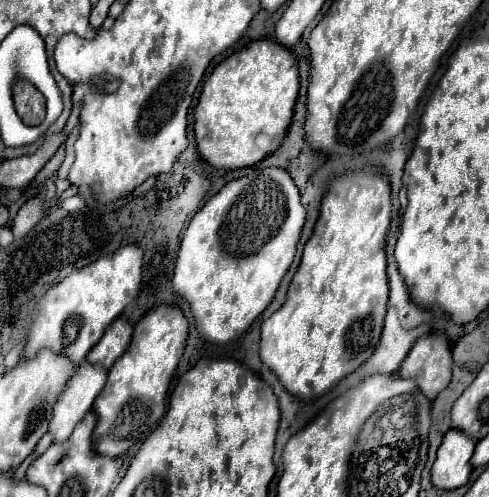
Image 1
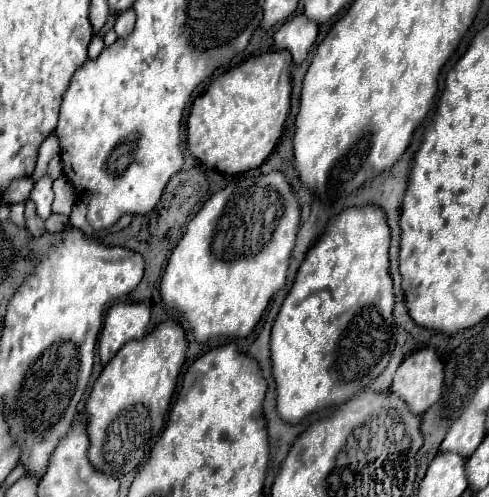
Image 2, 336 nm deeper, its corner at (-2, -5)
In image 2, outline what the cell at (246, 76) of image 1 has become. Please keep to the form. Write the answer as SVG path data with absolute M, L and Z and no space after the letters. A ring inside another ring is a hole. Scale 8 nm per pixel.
M268 51L250 57L210 83L208 91L194 99L188 117L188 149L208 169L244 173L260 167L276 147L290 111L290 67L286 51Z

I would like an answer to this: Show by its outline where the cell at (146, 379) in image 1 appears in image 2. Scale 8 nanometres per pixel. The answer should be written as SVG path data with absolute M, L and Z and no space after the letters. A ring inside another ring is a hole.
M174 323L158 325L144 339L126 343L102 369L86 401L90 463L112 477L134 471L158 439L186 359L186 333Z

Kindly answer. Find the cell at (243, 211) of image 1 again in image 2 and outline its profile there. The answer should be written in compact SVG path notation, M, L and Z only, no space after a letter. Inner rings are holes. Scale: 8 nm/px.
M282 173L260 175L248 185L228 185L214 193L188 223L184 237L168 259L168 267L160 281L164 307L184 313L198 343L216 335L248 337L260 321L272 295L286 283L288 259L294 249L298 225L300 205Z

